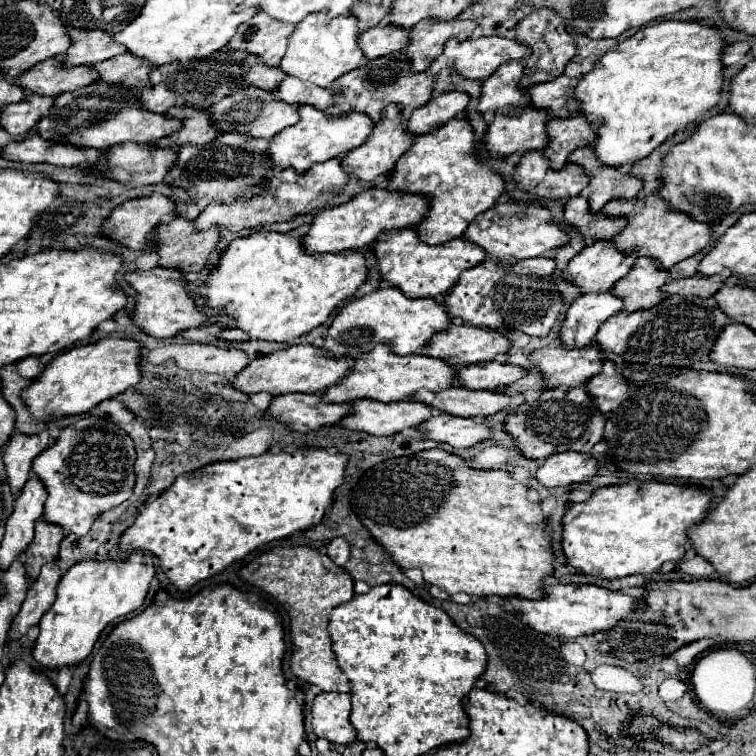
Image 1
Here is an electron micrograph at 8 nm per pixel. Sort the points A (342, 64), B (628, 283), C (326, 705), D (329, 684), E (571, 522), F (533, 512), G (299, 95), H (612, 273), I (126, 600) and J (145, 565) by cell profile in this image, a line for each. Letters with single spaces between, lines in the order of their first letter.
A
B
C
D
E
F
G
H
I J

